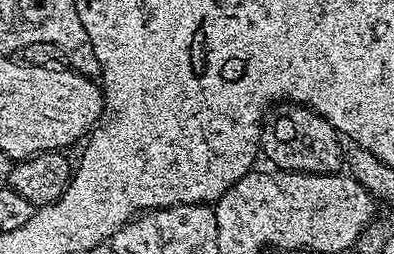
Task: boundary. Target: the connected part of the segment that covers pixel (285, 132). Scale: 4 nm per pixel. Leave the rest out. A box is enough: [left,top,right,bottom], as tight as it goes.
[260,103,344,175]

